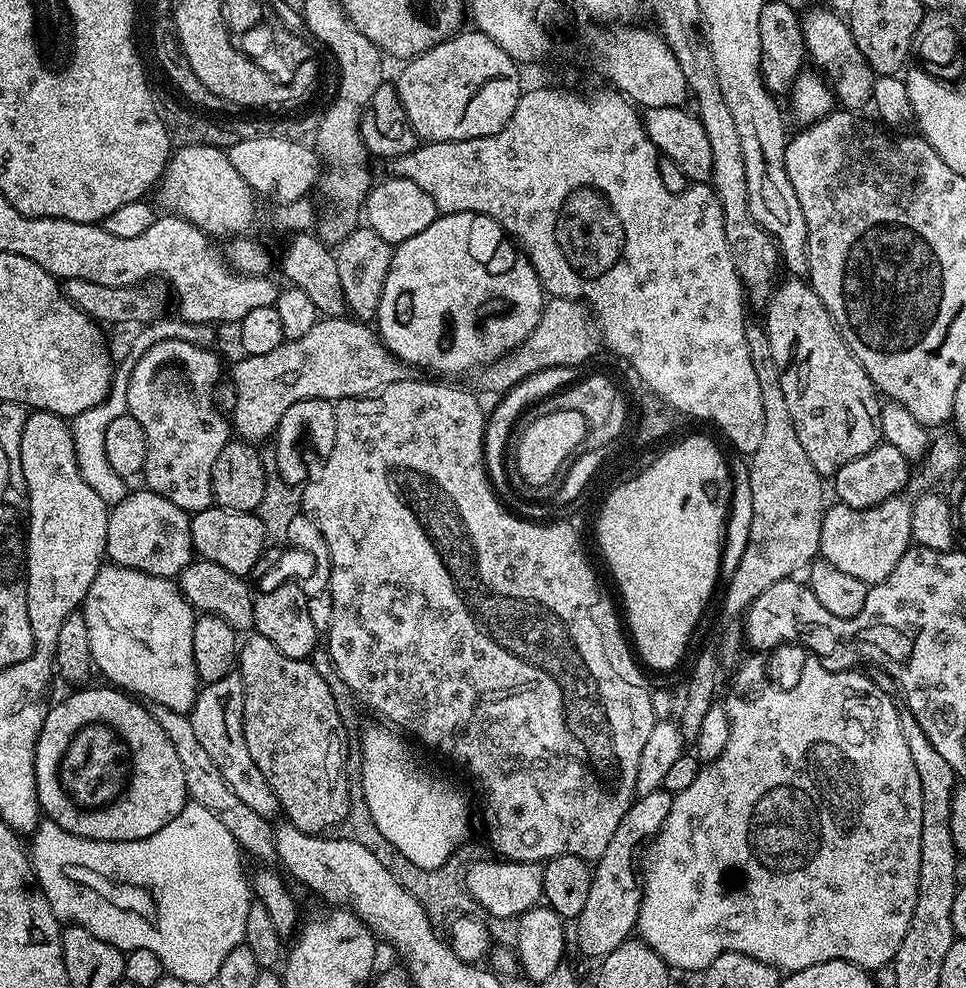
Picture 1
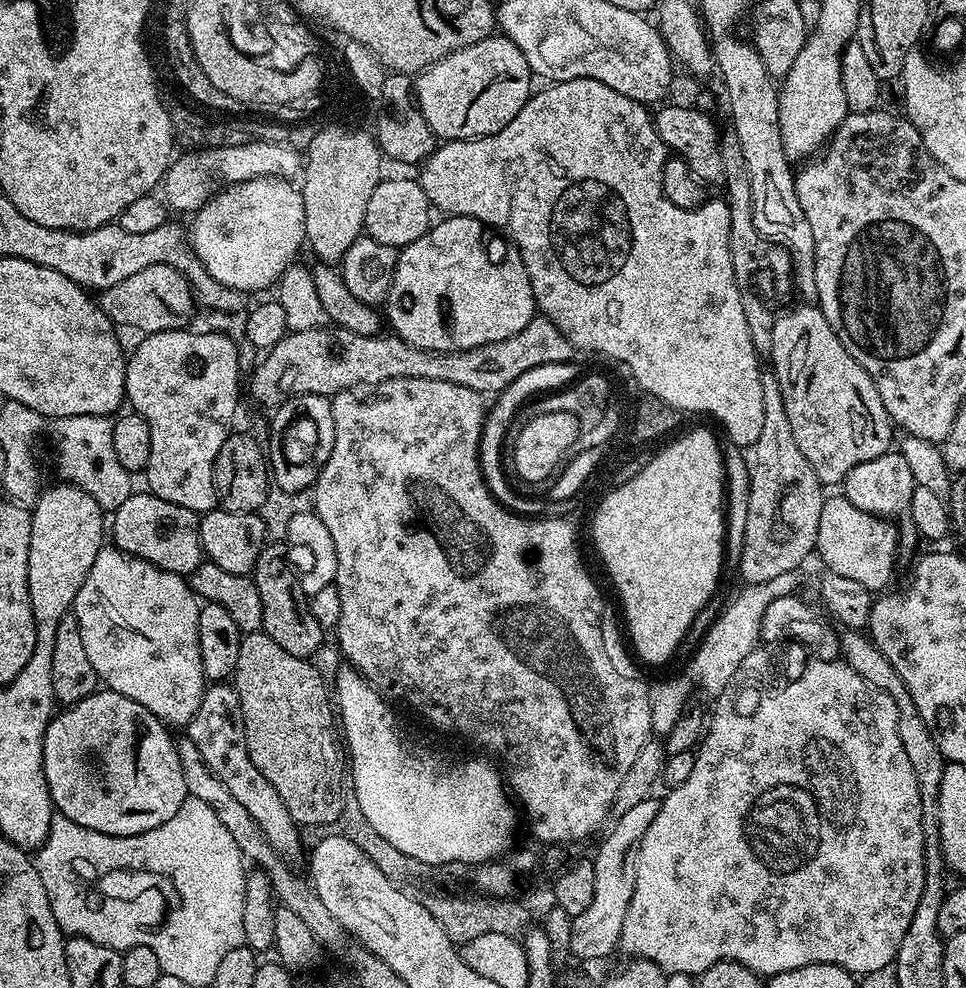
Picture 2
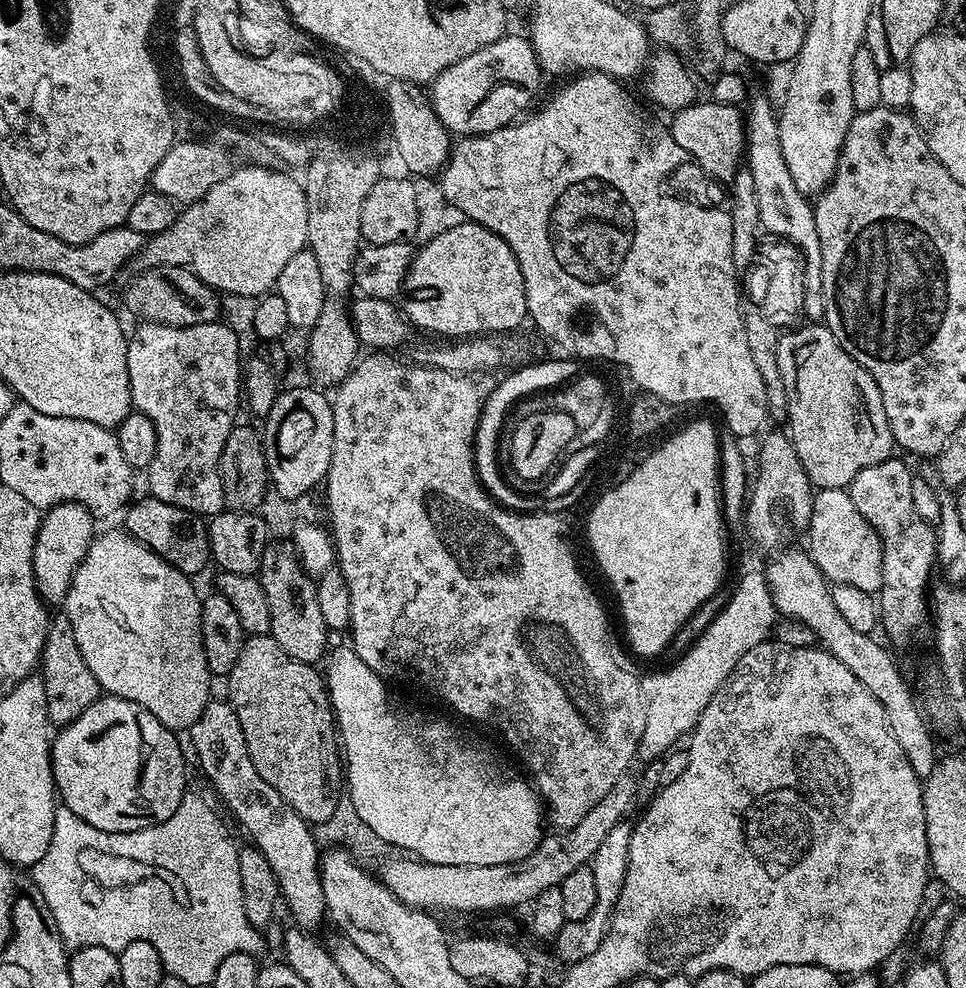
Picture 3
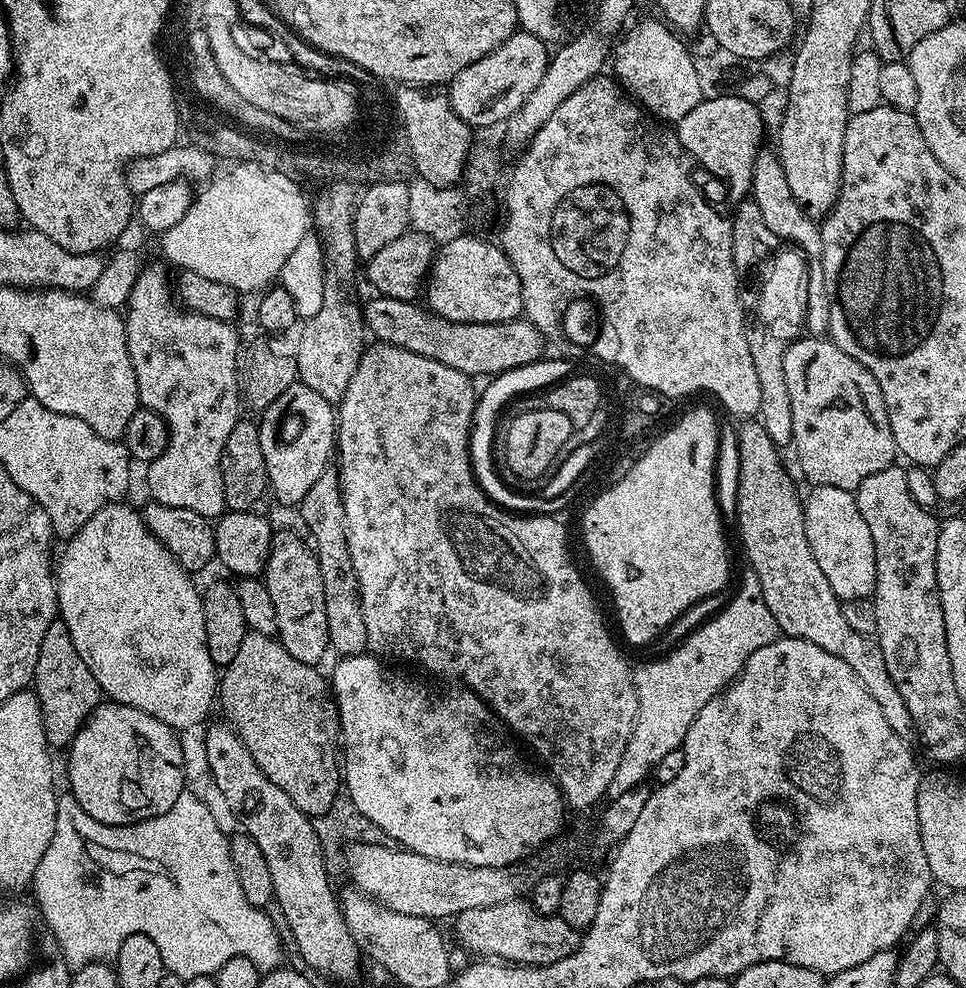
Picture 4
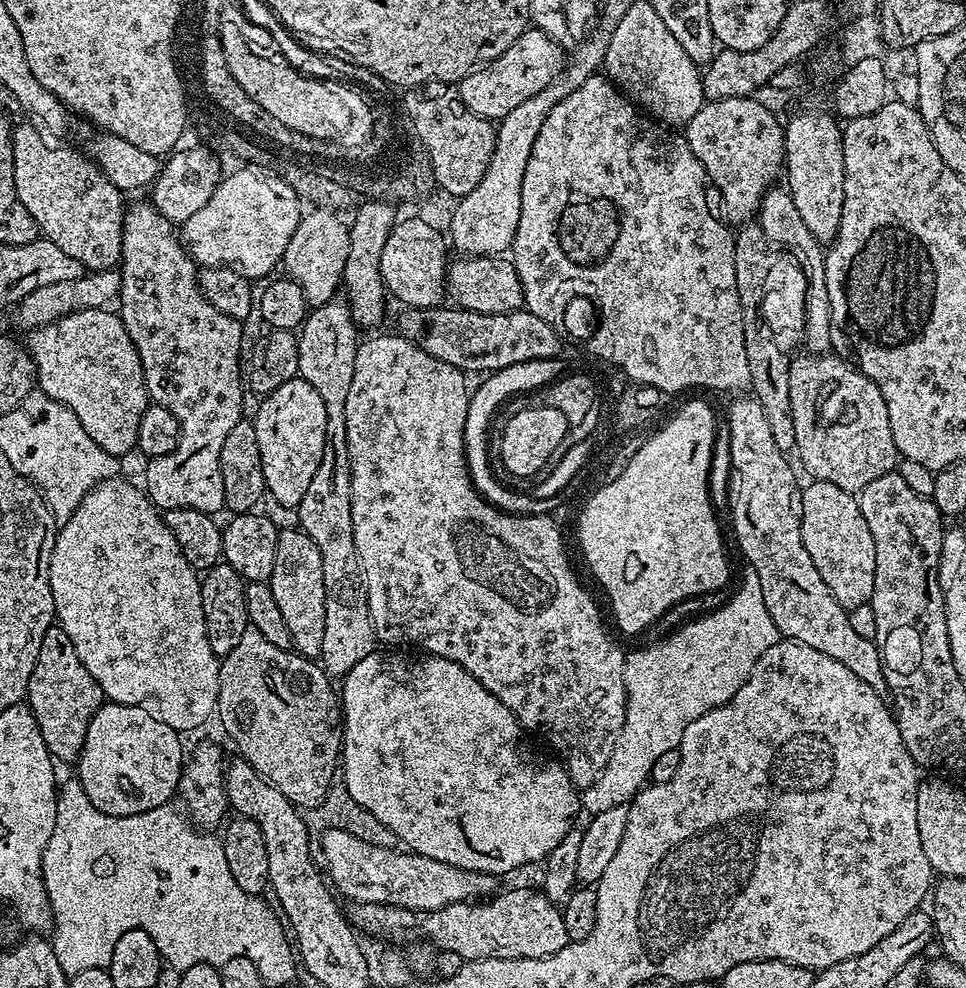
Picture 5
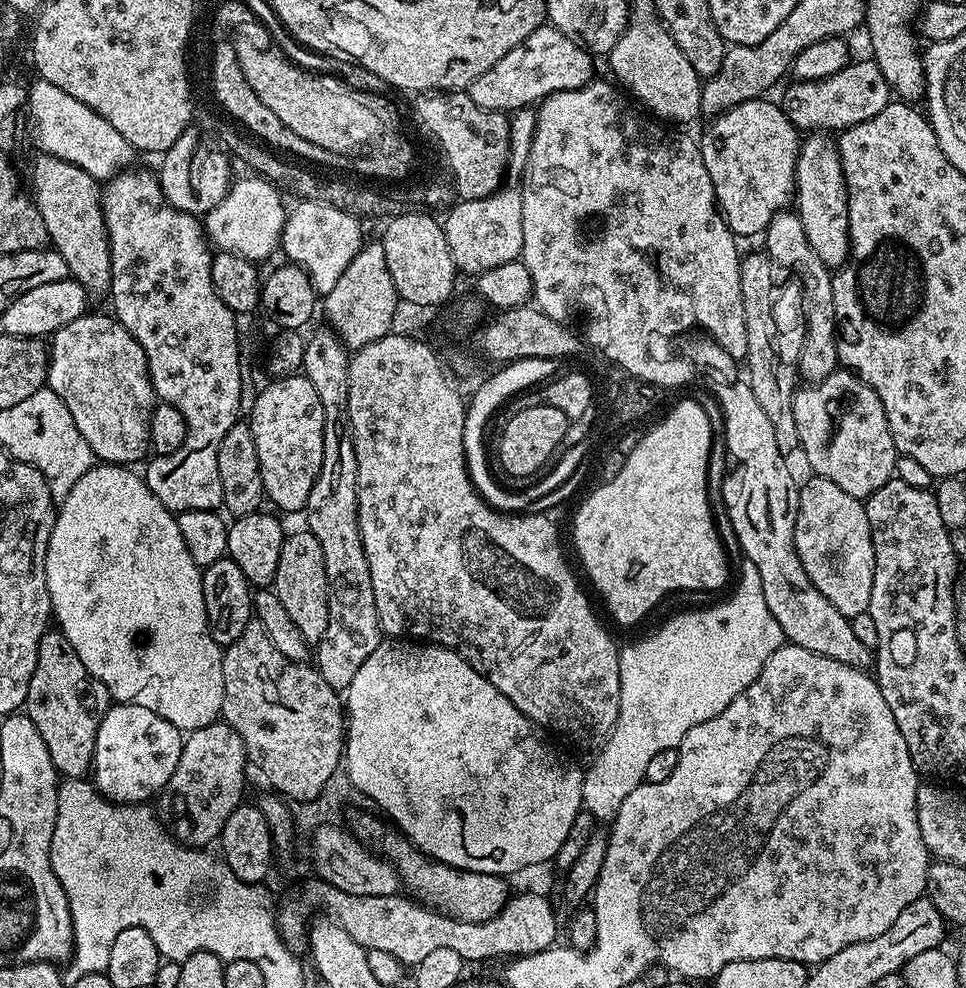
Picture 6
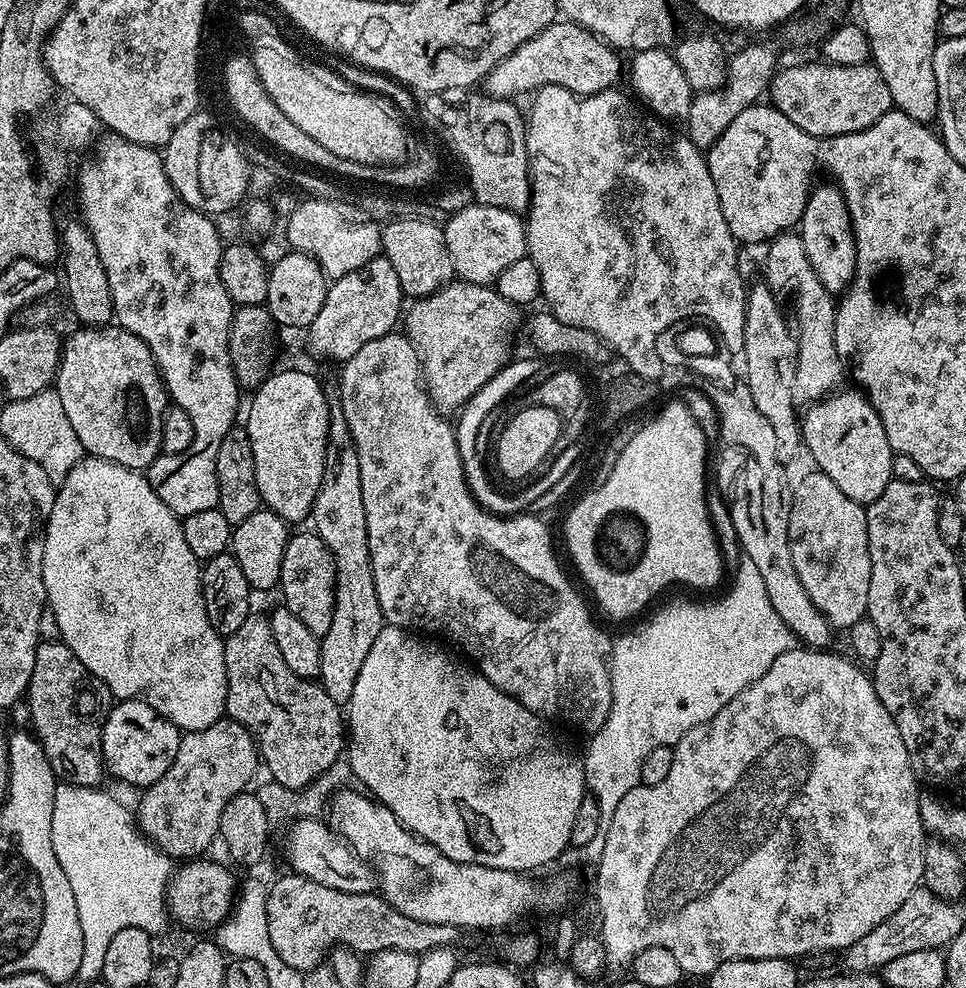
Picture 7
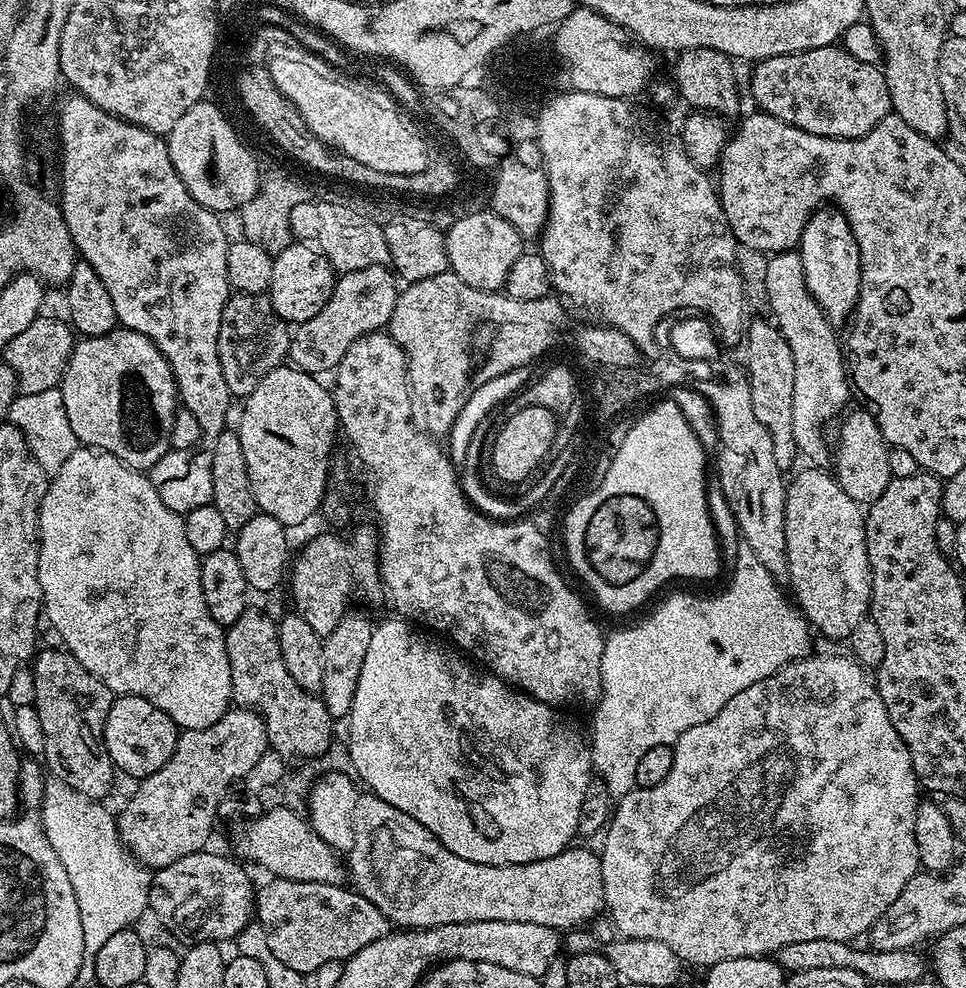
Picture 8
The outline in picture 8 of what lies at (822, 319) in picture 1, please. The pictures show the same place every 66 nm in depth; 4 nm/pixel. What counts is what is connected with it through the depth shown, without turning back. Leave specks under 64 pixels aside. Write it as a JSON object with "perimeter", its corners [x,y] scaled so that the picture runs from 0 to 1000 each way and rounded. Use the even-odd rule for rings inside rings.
{"perimeter":[[[879,416],[869,426],[870,438],[866,439],[865,445],[863,441],[863,481],[872,496],[876,496],[882,506],[891,512],[898,512],[913,504],[913,496],[917,496],[925,483],[921,480],[921,451],[916,447],[913,435],[909,435],[909,427],[903,422],[902,416],[893,416]]]}

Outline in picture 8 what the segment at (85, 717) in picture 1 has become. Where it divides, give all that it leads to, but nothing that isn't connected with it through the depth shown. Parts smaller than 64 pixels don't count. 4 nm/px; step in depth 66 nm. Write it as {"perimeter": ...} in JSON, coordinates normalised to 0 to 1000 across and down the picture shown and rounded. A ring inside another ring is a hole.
{"perimeter":[[[121,703],[116,710],[108,736],[110,759],[117,773],[127,784],[129,781],[140,787],[154,785],[172,775],[176,763],[180,763],[183,744],[182,732],[168,719],[164,719],[164,715],[146,704]]]}

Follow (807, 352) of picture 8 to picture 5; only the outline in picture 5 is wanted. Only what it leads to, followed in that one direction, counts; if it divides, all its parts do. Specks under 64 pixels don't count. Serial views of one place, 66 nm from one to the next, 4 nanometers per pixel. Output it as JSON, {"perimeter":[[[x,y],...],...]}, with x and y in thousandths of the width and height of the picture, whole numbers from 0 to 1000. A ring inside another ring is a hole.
{"perimeter":[[[800,188],[791,196],[785,212],[785,226],[796,245],[807,253],[815,253],[824,259],[828,275],[834,281],[834,306],[832,307],[832,342],[835,355],[841,358],[853,358],[861,352],[859,342],[859,298],[855,298],[855,273],[853,256],[848,243],[839,237],[834,225],[830,225],[822,209],[820,195],[812,188]]]}

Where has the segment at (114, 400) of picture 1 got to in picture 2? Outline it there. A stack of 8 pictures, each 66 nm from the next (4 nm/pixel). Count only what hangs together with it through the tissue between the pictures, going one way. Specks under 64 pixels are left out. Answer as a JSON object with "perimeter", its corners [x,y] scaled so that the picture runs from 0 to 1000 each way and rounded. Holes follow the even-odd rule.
{"perimeter":[[[106,420],[61,422],[53,429],[58,439],[58,472],[67,489],[77,490],[93,500],[109,518],[120,517],[137,501],[137,480],[123,471],[117,447],[117,424]]]}

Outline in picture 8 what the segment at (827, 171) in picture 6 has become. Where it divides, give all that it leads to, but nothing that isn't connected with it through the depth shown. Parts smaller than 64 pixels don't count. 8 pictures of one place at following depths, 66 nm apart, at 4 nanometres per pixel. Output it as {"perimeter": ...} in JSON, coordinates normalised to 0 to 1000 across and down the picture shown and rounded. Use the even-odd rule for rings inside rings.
{"perimeter":[[[864,209],[845,212],[844,217],[837,221],[830,233],[826,254],[830,265],[830,277],[834,281],[834,289],[843,302],[843,306],[847,306],[851,318],[855,318],[855,322],[860,326],[862,332],[873,333],[873,328],[875,331],[881,325],[890,301],[890,254],[888,245],[880,233],[880,225],[876,225],[870,212]]]}

